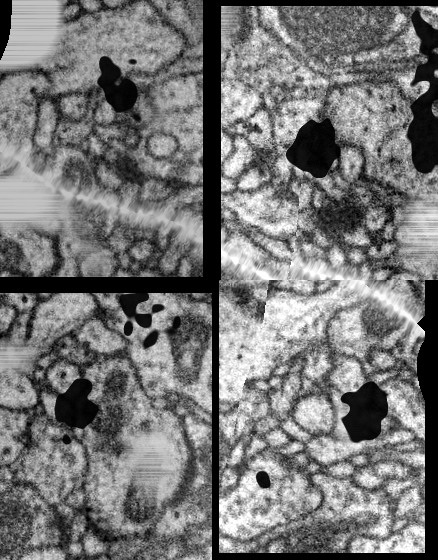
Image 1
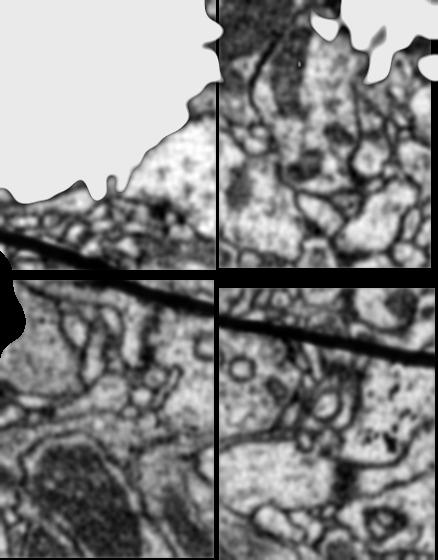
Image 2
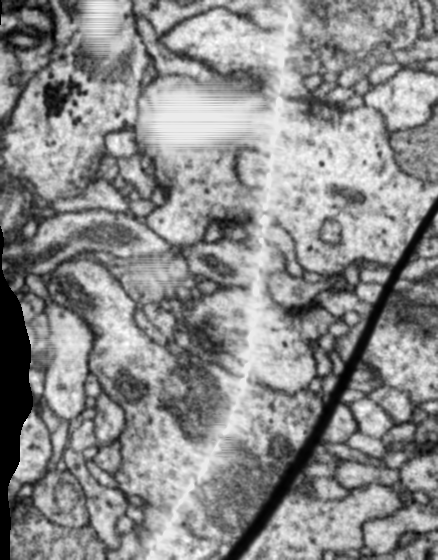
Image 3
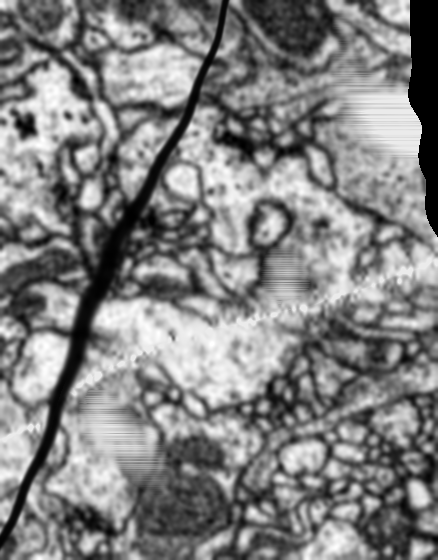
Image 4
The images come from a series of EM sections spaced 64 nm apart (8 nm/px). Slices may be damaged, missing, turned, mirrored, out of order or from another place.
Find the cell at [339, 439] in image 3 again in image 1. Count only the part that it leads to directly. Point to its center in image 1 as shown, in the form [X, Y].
[315, 414]

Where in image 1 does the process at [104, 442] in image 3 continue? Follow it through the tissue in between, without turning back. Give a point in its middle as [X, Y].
[64, 380]

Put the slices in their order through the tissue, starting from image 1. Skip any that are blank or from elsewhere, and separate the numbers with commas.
1, 2, 4, 3

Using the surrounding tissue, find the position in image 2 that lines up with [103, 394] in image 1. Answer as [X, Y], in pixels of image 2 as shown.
[326, 151]

